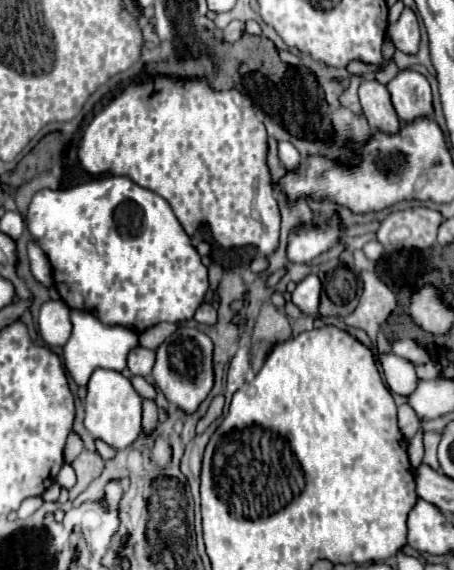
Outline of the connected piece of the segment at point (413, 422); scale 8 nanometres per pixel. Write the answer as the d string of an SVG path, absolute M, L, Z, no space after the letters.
M403 404L399 406L399 428L403 432L403 436L409 440L417 434L417 430L421 428L421 422L415 414L415 410L409 406L409 404Z

